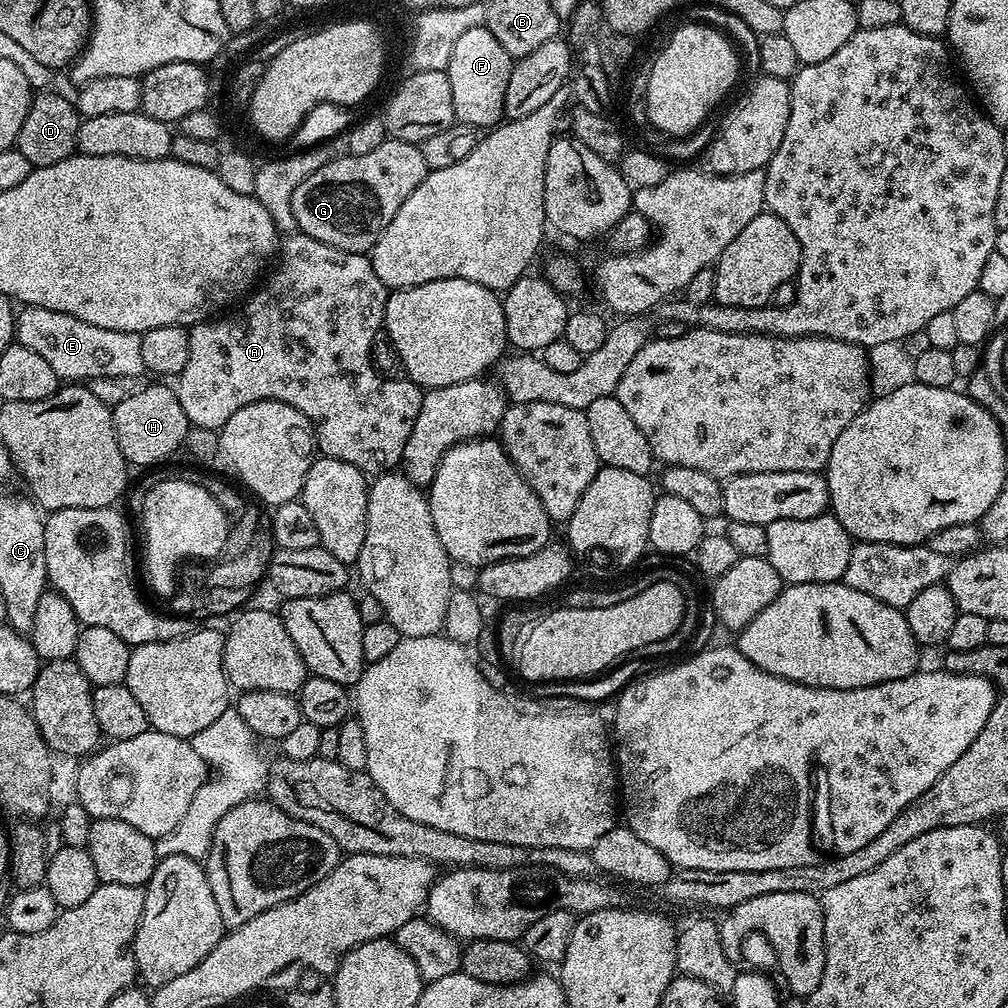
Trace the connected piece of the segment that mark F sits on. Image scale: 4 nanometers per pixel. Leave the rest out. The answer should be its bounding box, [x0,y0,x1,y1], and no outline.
[447,26,514,130]

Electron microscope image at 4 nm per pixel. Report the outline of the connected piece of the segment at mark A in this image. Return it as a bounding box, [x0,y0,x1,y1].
[174,230,424,474]

